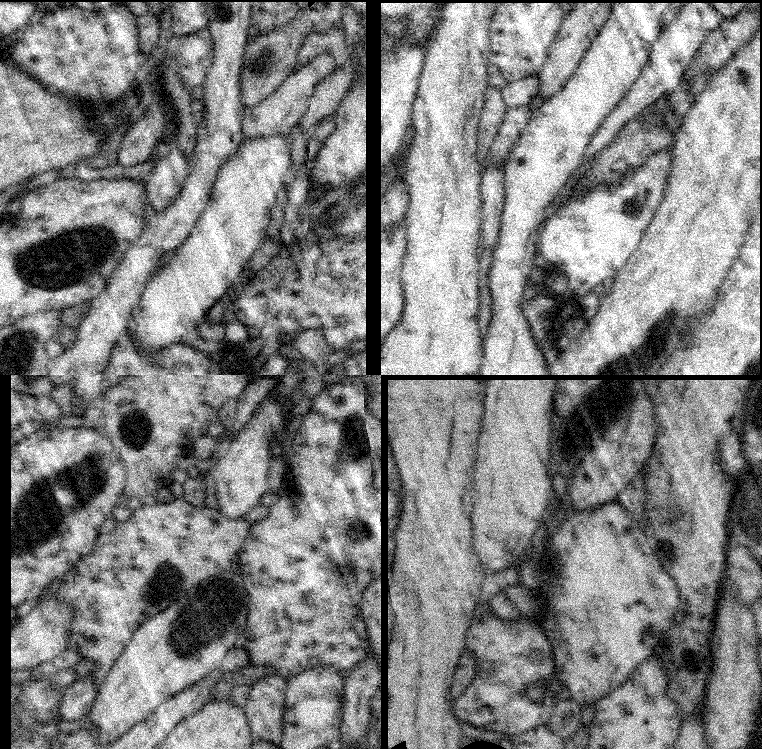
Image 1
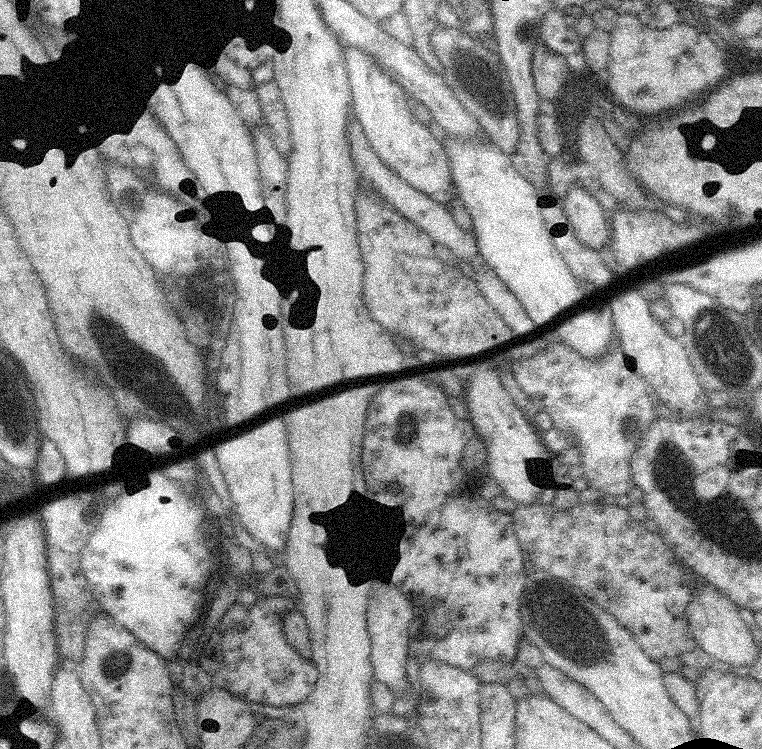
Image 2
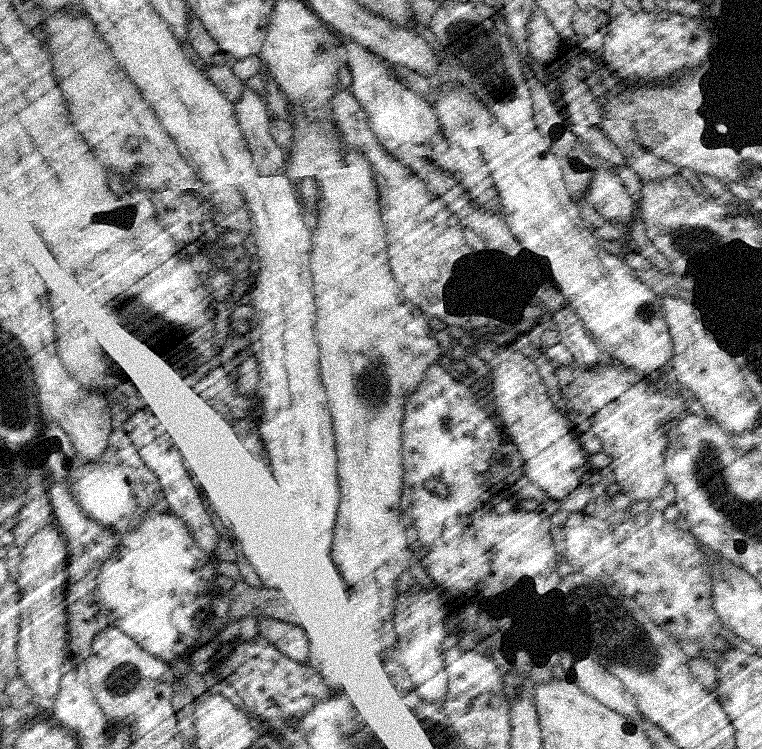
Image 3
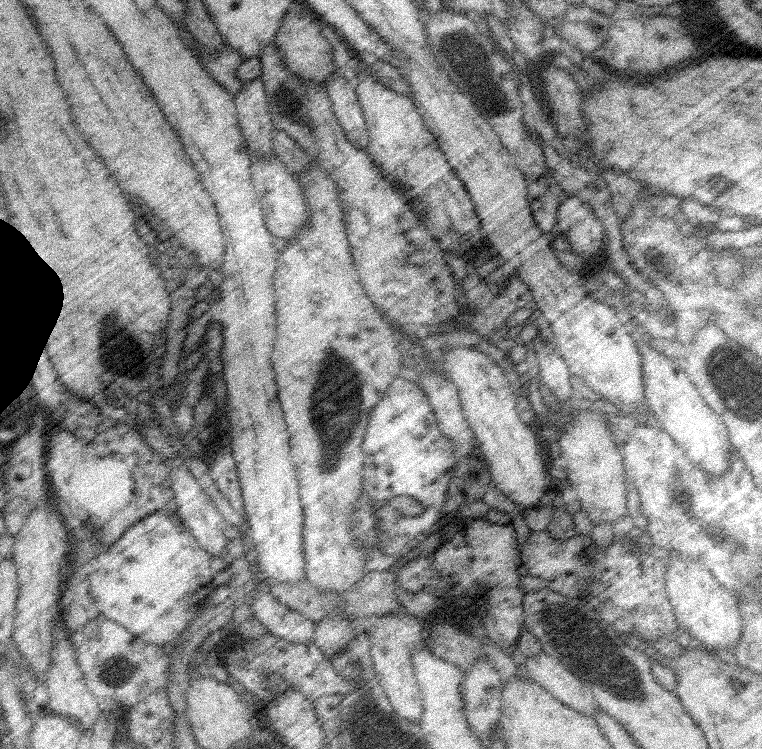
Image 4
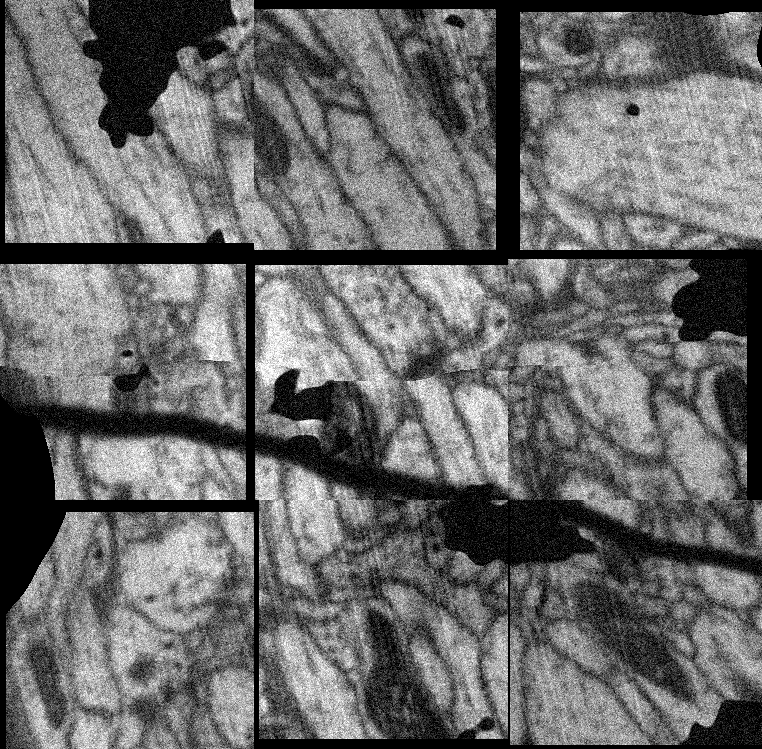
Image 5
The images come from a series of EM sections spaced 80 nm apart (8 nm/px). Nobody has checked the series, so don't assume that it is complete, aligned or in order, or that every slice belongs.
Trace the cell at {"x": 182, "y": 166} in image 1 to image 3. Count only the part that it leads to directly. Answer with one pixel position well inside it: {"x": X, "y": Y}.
{"x": 607, "y": 192}

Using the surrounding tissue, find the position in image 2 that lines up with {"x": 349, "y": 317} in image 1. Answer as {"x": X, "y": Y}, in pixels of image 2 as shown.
{"x": 401, "y": 310}

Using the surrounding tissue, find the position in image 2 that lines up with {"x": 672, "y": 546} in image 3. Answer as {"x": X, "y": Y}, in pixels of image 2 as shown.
{"x": 635, "y": 548}

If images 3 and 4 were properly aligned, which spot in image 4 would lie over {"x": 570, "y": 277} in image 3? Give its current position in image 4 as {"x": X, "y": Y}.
{"x": 539, "y": 293}

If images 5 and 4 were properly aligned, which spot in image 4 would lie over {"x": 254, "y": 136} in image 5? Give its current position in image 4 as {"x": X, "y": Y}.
{"x": 289, "y": 114}

